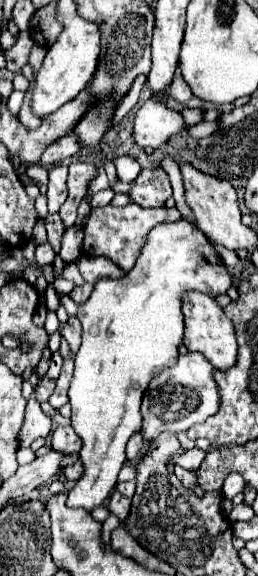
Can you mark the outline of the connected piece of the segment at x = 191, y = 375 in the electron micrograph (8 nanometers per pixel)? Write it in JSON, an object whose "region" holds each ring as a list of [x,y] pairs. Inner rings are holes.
{"region":[[[189,352],[179,356],[179,362],[161,372],[155,380],[151,380],[143,404],[143,438],[155,440],[161,432],[185,432],[195,424],[203,424],[209,416],[219,412],[219,388],[215,388],[213,378],[215,366],[207,362],[207,358],[199,352]]]}

